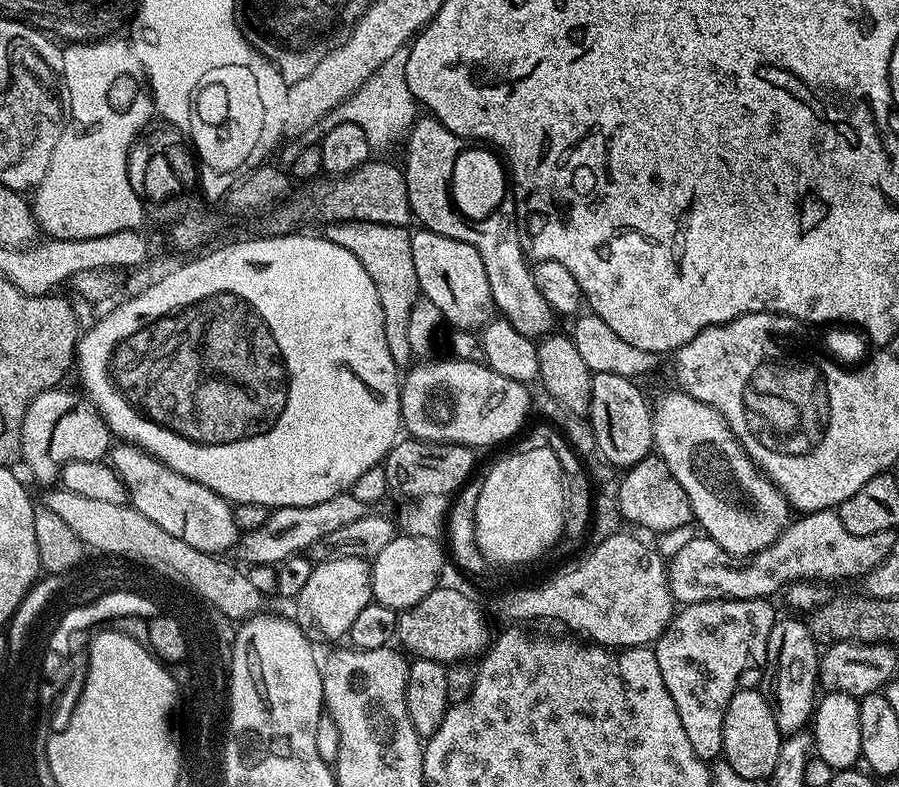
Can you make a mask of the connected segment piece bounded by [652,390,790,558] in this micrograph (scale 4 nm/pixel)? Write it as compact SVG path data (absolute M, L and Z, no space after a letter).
M679 390L668 392L652 408L652 429L654 430L655 455L664 461L665 466L674 474L678 486L688 496L695 523L702 529L703 535L713 540L732 558L751 558L770 546L778 539L790 523L790 505L788 500L774 487L772 481L753 464L746 450L736 440L730 426L706 402L698 402L690 394Z

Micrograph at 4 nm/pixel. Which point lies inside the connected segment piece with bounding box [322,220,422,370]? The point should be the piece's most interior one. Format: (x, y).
(384, 251)

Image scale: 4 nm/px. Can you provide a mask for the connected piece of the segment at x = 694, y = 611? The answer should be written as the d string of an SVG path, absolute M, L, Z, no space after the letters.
M768 598L759 600L707 600L701 604L685 604L673 615L672 621L664 628L664 633L654 641L654 651L658 658L658 670L662 670L662 682L674 698L678 718L682 718L682 730L694 746L698 759L712 762L723 753L722 726L726 706L739 688L757 687L764 679L766 654L770 642L770 630L778 619L778 613L772 609L773 601Z

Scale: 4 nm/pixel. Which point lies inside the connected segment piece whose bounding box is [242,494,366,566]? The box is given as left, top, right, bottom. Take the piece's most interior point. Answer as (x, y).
(286, 532)

